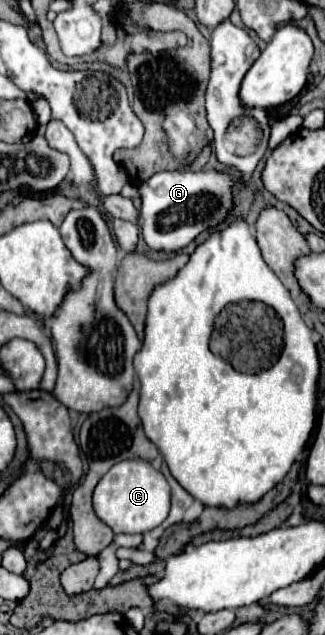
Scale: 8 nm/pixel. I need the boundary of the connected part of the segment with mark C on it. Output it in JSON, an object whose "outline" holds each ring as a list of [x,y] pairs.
{"outline":[[[145,460],[117,462],[95,486],[93,508],[113,534],[143,534],[157,528],[169,514],[169,484],[165,476]]]}

